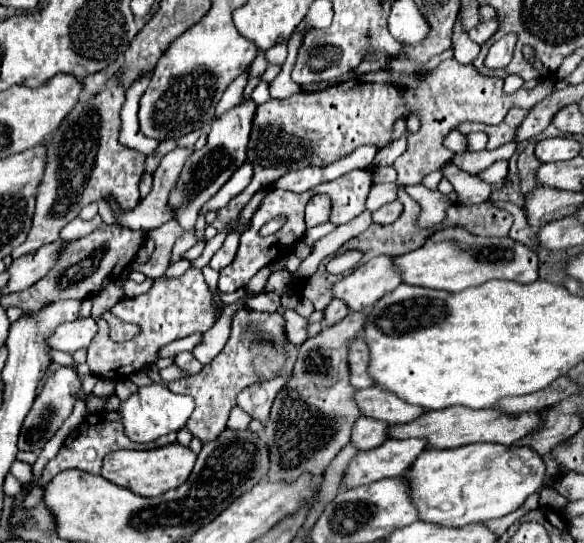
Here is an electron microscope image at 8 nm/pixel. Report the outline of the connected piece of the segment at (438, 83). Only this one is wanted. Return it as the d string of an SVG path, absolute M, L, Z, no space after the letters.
M440 62L432 70L420 70L410 74L378 70L372 74L350 78L342 84L328 86L318 92L300 92L286 100L268 100L256 110L248 142L248 160L254 166L254 178L244 192L232 198L228 206L218 210L212 226L218 232L226 228L238 230L240 212L250 202L250 198L258 190L272 186L272 182L286 172L296 170L296 144L310 152L304 156L304 164L328 166L348 156L358 146L384 146L390 140L392 124L398 118L418 114L422 116L422 120L430 120L430 126L422 126L420 132L408 134L408 148L400 158L396 158L392 166L398 172L398 184L420 184L426 174L440 168L446 160L454 156L450 150L444 148L443 139L450 131L458 128L458 124L466 120L500 124L512 106L530 110L530 106L538 104L552 90L552 80L546 80L532 90L520 88L514 94L506 94L502 90L502 78L482 76L472 64L464 66L460 62Z

